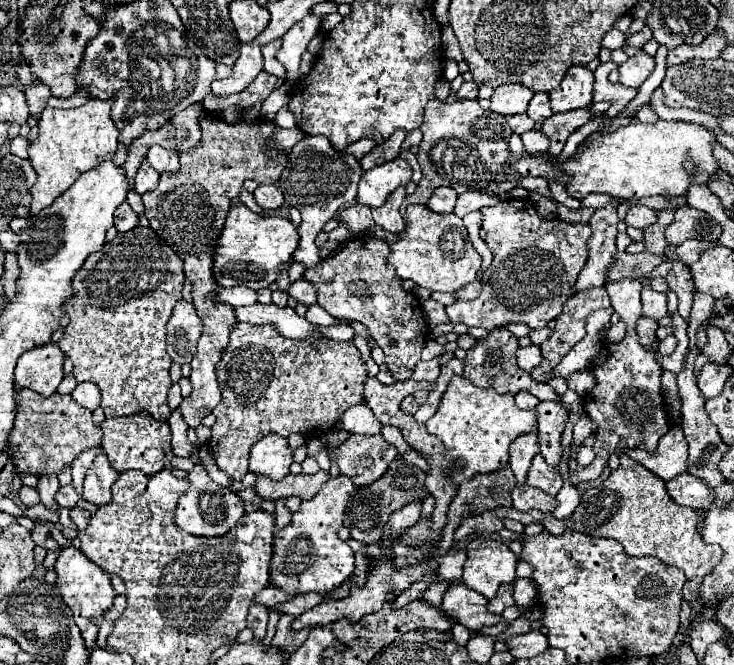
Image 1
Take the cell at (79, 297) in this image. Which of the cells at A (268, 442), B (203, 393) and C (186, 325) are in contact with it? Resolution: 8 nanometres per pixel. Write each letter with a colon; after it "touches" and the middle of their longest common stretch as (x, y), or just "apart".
A: apart
B: touches (170, 248)
C: touches (165, 331)

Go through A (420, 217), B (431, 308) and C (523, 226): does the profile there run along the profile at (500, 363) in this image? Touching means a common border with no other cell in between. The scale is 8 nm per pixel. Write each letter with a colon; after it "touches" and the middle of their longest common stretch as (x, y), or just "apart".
A: apart
B: apart
C: touches (496, 327)

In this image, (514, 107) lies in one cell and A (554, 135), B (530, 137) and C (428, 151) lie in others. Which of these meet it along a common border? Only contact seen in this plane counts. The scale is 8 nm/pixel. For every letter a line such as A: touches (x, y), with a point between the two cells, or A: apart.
A: apart
B: apart
C: touches (497, 112)

